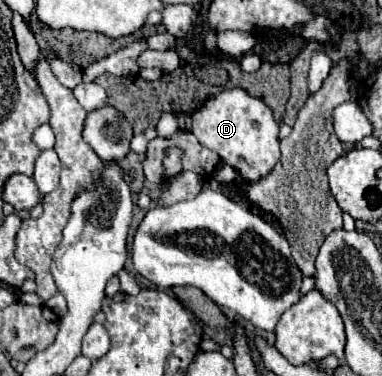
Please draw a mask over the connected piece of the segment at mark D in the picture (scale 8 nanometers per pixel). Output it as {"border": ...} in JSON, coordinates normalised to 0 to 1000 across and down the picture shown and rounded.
{"border":[[[628,231],[586,242],[545,263],[503,306],[503,354],[524,386],[555,396],[581,418],[586,434],[613,444],[644,481],[675,481],[702,465],[723,428],[733,423],[728,391],[728,327],[712,311],[712,295],[670,258],[654,258]]]}

